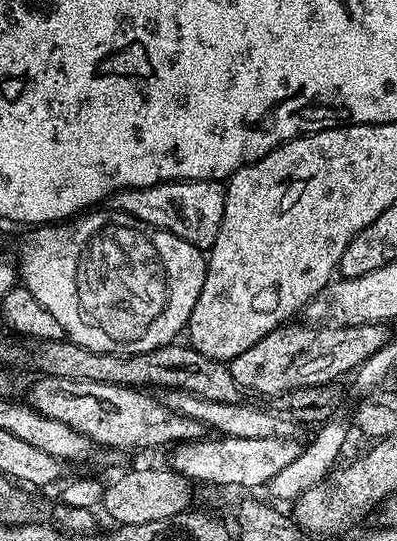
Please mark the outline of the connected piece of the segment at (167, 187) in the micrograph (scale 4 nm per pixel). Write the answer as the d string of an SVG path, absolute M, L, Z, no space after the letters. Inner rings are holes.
M175 179L172 183L158 183L148 187L125 187L111 196L109 203L112 208L137 221L145 221L145 225L165 229L173 233L173 237L181 237L181 241L189 241L204 253L210 252L217 241L217 229L221 229L221 217L225 213L226 186L217 179Z

